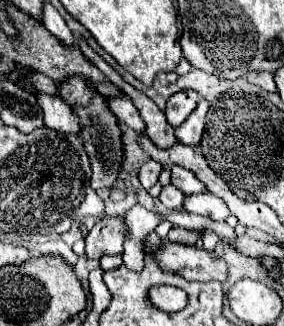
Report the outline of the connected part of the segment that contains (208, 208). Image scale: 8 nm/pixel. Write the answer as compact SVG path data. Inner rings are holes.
M200 193L200 195L186 195L184 209L202 217L208 217L212 221L224 221L230 213L224 201L212 193Z

